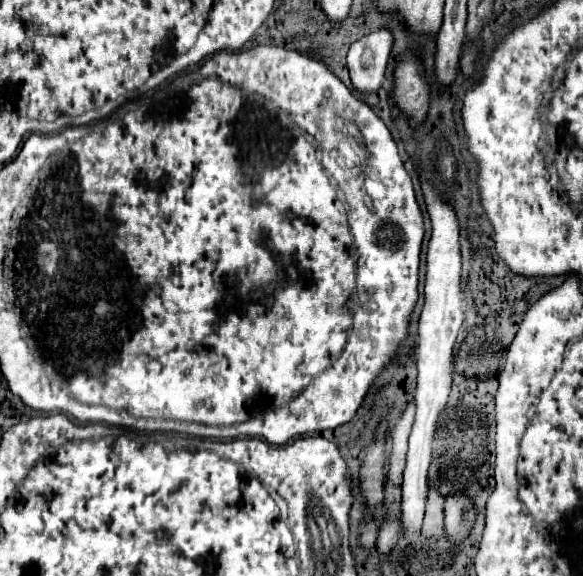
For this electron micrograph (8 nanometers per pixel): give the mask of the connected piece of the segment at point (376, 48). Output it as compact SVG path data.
M380 27L350 45L348 69L352 85L358 91L374 93L382 85L392 43L392 31L388 27Z

